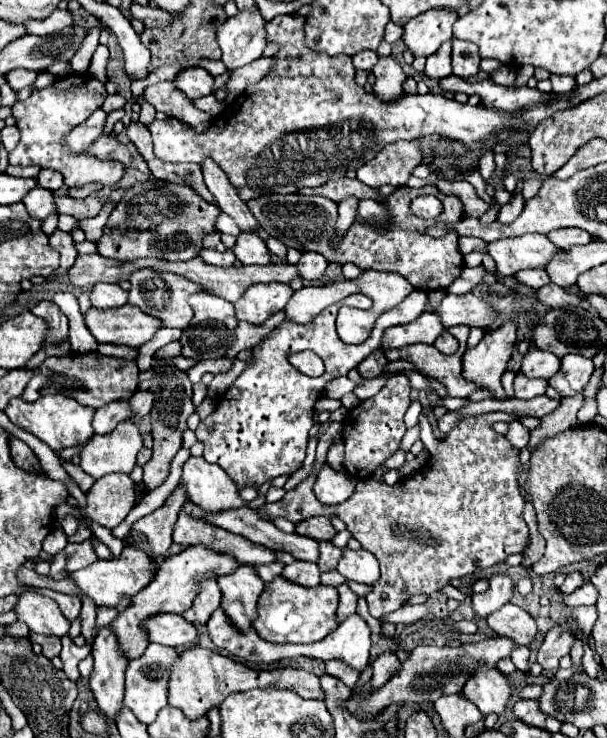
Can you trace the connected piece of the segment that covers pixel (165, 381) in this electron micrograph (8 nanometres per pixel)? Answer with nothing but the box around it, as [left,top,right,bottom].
[143,365,195,491]

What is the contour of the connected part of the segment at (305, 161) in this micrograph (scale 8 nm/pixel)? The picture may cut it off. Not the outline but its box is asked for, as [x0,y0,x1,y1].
[149,15,526,201]

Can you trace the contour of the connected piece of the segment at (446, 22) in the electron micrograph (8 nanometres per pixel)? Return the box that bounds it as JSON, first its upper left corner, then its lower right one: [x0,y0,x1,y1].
[403,9,457,55]

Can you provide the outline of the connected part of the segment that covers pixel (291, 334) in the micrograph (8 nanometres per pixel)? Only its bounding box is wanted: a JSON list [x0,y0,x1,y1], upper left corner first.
[195,289,427,489]

